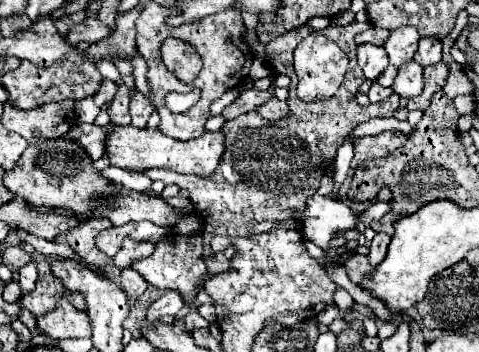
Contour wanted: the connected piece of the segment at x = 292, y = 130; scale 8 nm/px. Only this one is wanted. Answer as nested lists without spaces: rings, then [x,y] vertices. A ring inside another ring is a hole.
[[[352,22],[348,26],[329,26],[325,29],[325,35],[332,38],[350,56],[350,70],[348,70],[348,74],[344,78],[344,82],[348,82],[348,84],[342,84],[340,90],[330,100],[312,102],[312,104],[302,102],[296,96],[296,74],[294,74],[294,66],[292,66],[292,52],[296,48],[296,44],[300,40],[304,40],[304,36],[312,34],[312,30],[304,26],[302,30],[298,28],[298,30],[290,30],[290,32],[280,34],[278,38],[274,38],[272,42],[266,44],[266,56],[268,56],[268,62],[270,62],[270,66],[272,66],[274,72],[288,74],[292,78],[290,96],[288,96],[288,106],[290,106],[288,120],[266,122],[260,116],[256,116],[256,112],[248,112],[244,116],[238,116],[234,120],[228,120],[224,124],[224,128],[222,128],[222,132],[226,136],[224,160],[220,160],[220,168],[216,168],[216,172],[212,176],[208,176],[208,178],[202,178],[202,176],[182,176],[182,174],[168,172],[168,170],[158,170],[158,168],[144,172],[152,180],[162,180],[164,184],[174,182],[176,186],[186,188],[190,192],[190,200],[194,202],[194,208],[198,210],[200,220],[204,224],[202,234],[204,256],[210,256],[210,242],[216,234],[222,234],[222,236],[228,236],[228,238],[236,238],[236,236],[244,236],[246,238],[246,236],[254,236],[254,234],[268,232],[272,228],[300,230],[304,226],[300,214],[306,210],[306,198],[312,196],[312,194],[316,194],[316,190],[320,186],[320,180],[324,176],[324,170],[328,168],[330,160],[336,156],[336,150],[342,146],[342,142],[350,134],[350,130],[354,130],[358,124],[368,122],[372,118],[388,118],[388,116],[394,116],[394,112],[398,110],[398,100],[400,100],[398,94],[392,94],[386,102],[380,102],[376,106],[370,104],[366,108],[358,106],[358,102],[356,102],[356,90],[362,84],[362,72],[356,66],[356,42],[354,42],[354,36],[358,32],[364,32],[368,26],[370,26],[368,22],[364,22],[364,24]]]

